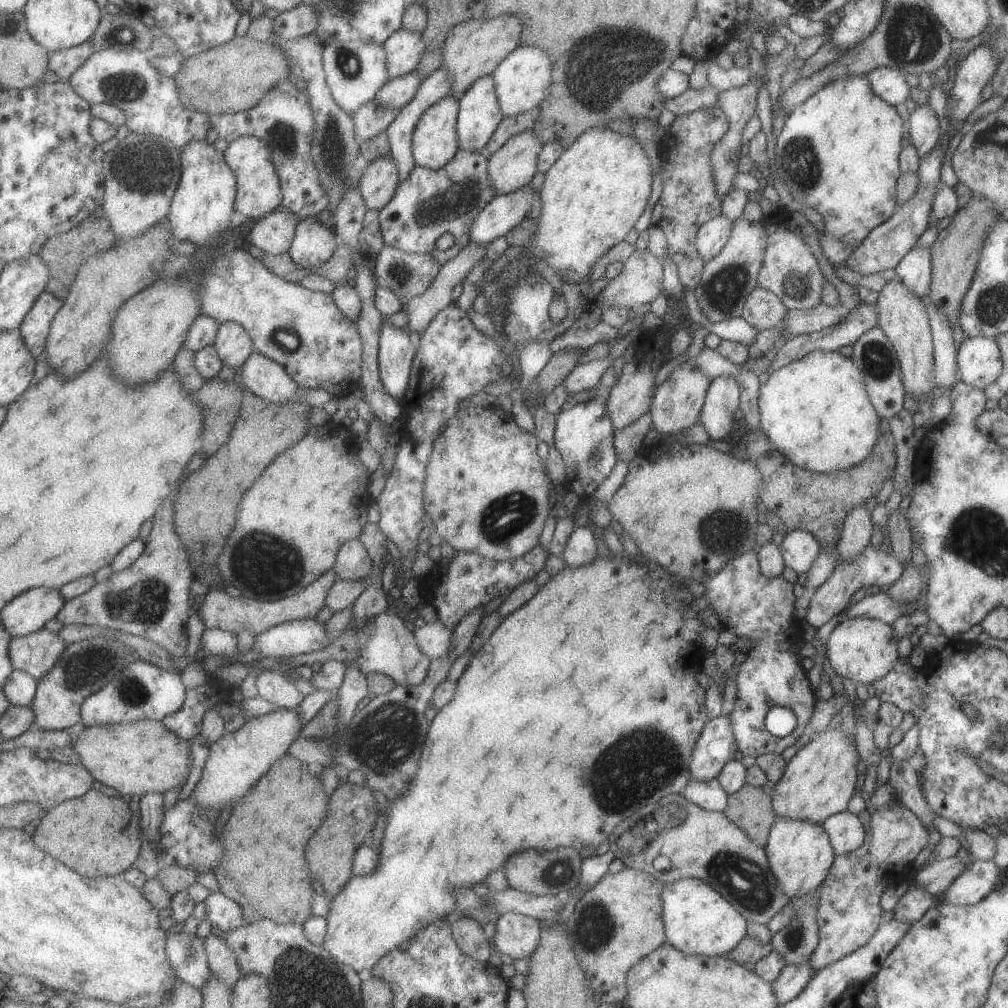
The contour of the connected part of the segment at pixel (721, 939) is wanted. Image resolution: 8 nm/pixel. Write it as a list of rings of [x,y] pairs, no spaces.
[[[685,878],[666,883],[660,896],[666,941],[684,954],[724,957],[747,935],[747,920],[704,881]]]

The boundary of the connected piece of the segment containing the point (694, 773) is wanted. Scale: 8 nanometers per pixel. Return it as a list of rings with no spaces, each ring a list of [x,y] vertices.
[[[718,715],[709,720],[696,741],[690,762],[690,781],[706,782],[717,778],[722,767],[734,760],[738,748],[730,716]]]

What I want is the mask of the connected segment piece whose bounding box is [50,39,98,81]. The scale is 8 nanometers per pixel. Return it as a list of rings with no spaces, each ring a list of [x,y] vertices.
[[[93,39],[80,46],[74,46],[74,48],[58,50],[51,54],[51,70],[60,80],[70,81],[76,71],[97,52]]]

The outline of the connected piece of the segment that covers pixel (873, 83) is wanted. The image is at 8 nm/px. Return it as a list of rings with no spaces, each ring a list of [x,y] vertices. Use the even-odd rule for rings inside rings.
[[[880,67],[868,73],[868,82],[872,92],[884,102],[892,106],[904,105],[912,89],[904,75],[896,68]]]

